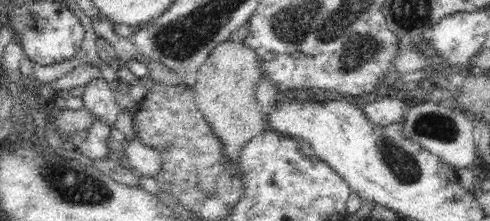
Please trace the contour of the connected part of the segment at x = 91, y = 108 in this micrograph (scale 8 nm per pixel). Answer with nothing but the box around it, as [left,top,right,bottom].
[82,76,119,126]

